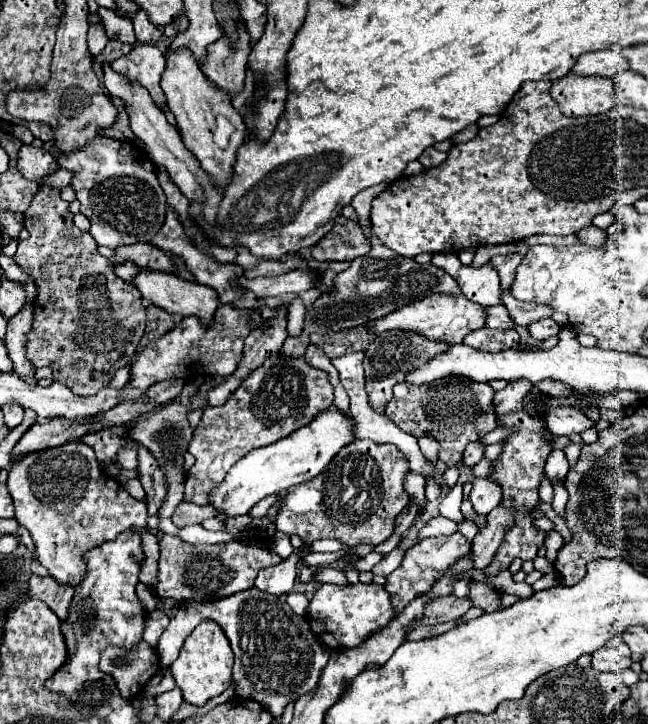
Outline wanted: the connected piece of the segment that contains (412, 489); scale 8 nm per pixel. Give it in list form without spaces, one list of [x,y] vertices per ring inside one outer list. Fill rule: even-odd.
[[[409,470],[407,472],[407,478],[405,478],[405,488],[407,488],[407,494],[411,498],[413,504],[417,506],[423,506],[425,504],[425,486],[421,486],[421,474]]]

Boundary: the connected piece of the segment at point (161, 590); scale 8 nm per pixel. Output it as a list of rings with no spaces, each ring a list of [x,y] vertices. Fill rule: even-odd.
[[[165,534],[161,544],[159,568],[157,568],[157,586],[155,594],[161,598],[171,598],[175,602],[211,602],[215,598],[227,598],[239,590],[249,590],[255,582],[259,570],[279,564],[283,558],[273,554],[267,548],[243,546],[239,542],[217,544],[217,546],[191,546],[181,538]]]

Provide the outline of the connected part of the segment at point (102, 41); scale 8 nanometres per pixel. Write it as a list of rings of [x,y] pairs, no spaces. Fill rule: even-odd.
[[[91,24],[89,26],[89,38],[87,38],[89,42],[89,52],[93,54],[93,56],[97,56],[103,48],[105,48],[105,44],[109,42],[109,38],[107,38],[107,34],[105,34],[105,30],[99,26],[99,24]]]

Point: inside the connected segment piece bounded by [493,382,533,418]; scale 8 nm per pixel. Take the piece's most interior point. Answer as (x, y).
(511, 396)

